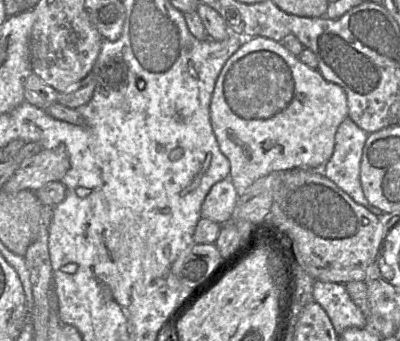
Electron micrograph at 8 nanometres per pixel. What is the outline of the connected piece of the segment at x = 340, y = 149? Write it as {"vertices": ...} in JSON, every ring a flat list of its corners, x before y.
{"vertices":[[349,116,346,117,337,128,333,154,322,172,357,204,379,216,384,212,368,202,360,183,360,163,368,135]]}

